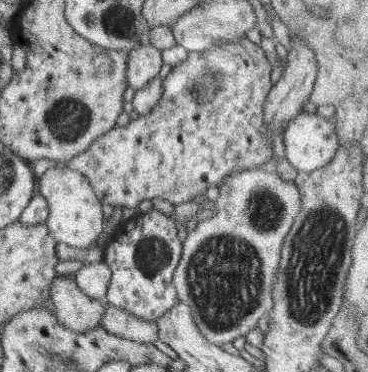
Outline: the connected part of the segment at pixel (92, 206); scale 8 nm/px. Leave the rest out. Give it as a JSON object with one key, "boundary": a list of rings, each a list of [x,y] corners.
{"boundary":[[[66,164],[49,168],[39,176],[39,194],[46,200],[48,217],[45,224],[56,243],[64,243],[80,250],[95,244],[102,232],[105,220],[102,203],[97,199],[89,179]]]}

